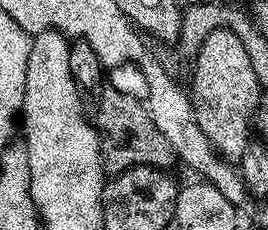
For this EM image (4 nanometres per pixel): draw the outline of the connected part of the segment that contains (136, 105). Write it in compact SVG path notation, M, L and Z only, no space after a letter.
M122 89L101 90L102 98L98 101L98 121L96 128L102 139L102 168L107 174L122 173L137 165L152 165L156 169L169 170L176 158L168 139L160 135L152 115L141 100Z

